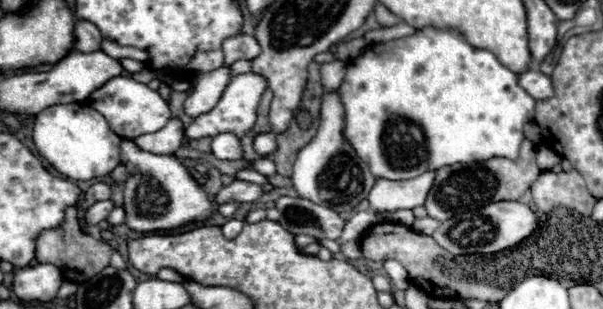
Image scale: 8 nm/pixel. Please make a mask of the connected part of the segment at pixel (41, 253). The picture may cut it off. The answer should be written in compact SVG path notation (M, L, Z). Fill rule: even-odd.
M70 207L70 211L66 211L66 223L58 231L42 231L42 235L38 235L36 261L56 265L68 281L82 283L82 281L90 279L90 275L98 275L98 271L102 271L110 263L114 249L106 241L98 241L98 239L86 235L80 229L80 221L78 221L78 215L74 215L74 211L78 211L78 209Z

